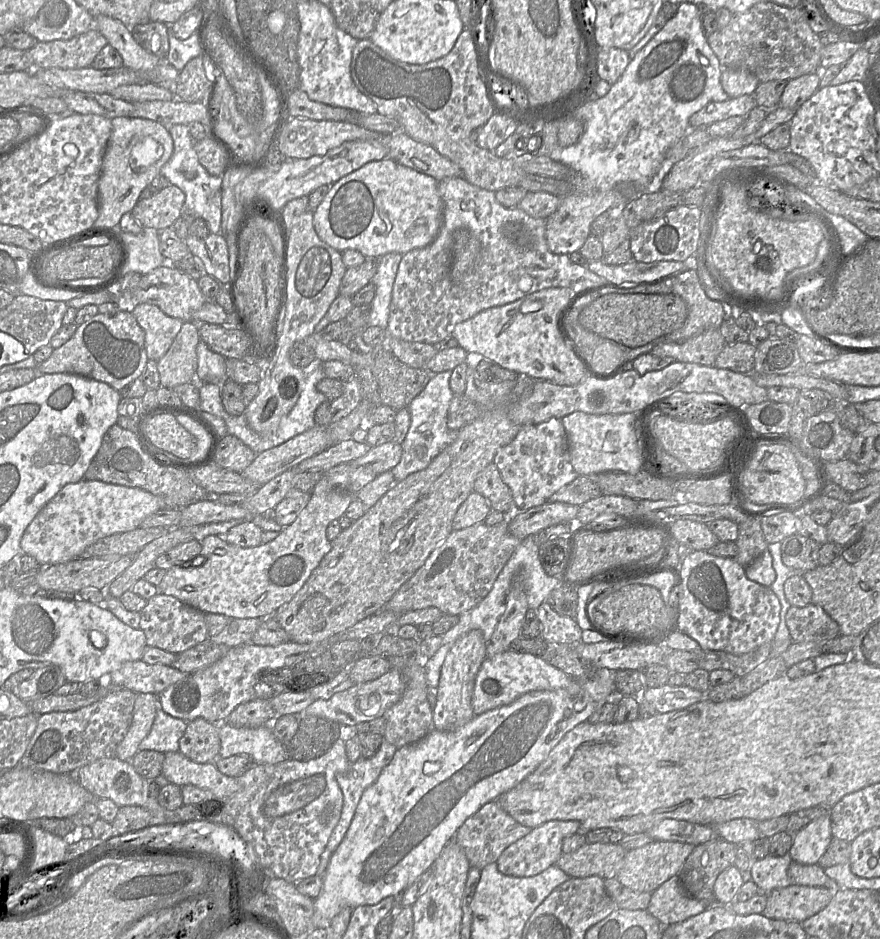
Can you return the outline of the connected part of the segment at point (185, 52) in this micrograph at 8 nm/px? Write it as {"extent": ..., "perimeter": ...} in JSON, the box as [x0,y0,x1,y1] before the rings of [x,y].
{"extent":[165,29,206,71],"perimeter":[[[205,29],[193,33],[189,38],[180,40],[170,30],[169,51],[165,61],[181,71],[189,60],[200,56],[206,49]]]}

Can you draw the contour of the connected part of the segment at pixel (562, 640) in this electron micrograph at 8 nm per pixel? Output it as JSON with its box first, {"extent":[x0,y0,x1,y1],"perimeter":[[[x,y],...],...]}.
{"extent":[535,602,583,645],"perimeter":[[[543,602],[535,612],[542,625],[541,637],[547,643],[562,645],[582,643],[583,630],[578,626],[575,619],[559,615],[546,602]]]}

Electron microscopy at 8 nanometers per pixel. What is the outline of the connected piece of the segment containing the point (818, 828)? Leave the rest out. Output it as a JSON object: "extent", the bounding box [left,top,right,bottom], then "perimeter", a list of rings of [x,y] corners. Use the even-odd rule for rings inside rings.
{"extent":[789,811,832,864],"perimeter":[[[828,811],[794,834],[789,855],[793,862],[799,864],[817,864],[832,838],[831,819]]]}

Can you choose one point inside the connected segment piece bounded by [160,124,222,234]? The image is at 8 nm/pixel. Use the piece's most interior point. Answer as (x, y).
(203, 191)

